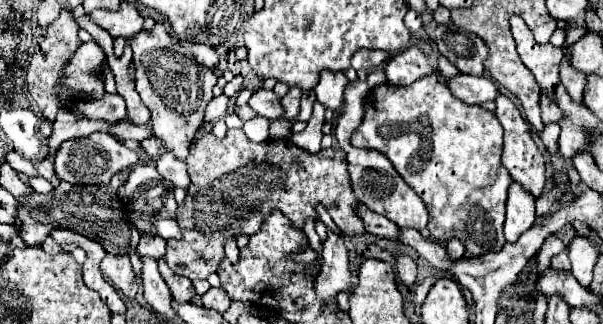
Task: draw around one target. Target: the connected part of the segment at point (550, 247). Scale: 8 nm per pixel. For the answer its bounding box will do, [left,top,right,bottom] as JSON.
[536,234,566,270]

